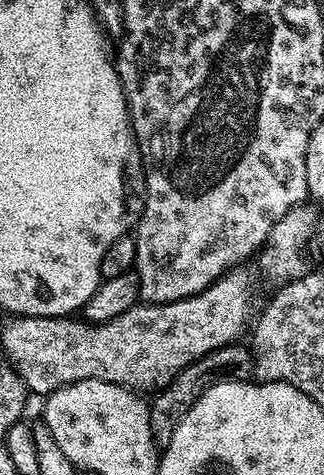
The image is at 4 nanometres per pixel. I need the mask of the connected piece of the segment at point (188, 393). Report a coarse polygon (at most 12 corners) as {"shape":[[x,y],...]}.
{"shape":[[247,345],[217,348],[190,363],[149,403],[155,447],[204,390],[223,378],[250,380]]}

